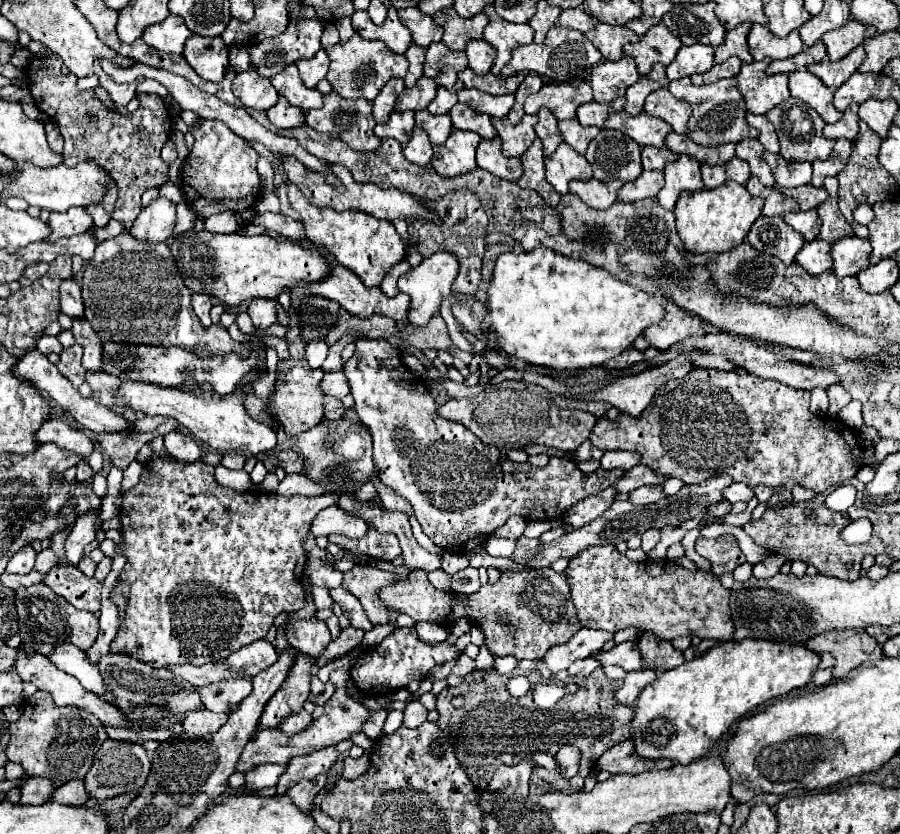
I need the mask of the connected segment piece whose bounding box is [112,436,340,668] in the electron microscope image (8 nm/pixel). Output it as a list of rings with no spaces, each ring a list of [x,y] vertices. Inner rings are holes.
[[[162,436],[154,438],[150,444],[154,448],[154,454],[152,454],[152,460],[144,464],[140,482],[122,494],[124,504],[122,504],[122,512],[120,512],[120,522],[122,522],[122,534],[124,534],[122,554],[126,558],[126,566],[122,568],[118,580],[128,582],[130,592],[128,592],[128,606],[126,606],[124,622],[112,642],[112,652],[130,654],[136,660],[146,662],[154,668],[166,668],[166,666],[176,666],[176,664],[192,664],[192,666],[202,666],[208,662],[218,664],[228,654],[232,654],[234,650],[240,650],[248,642],[266,638],[266,634],[278,614],[298,612],[304,606],[304,590],[302,590],[304,576],[302,574],[304,574],[304,566],[306,566],[306,552],[302,548],[302,540],[308,534],[314,516],[326,506],[336,506],[340,494],[324,494],[324,496],[316,496],[316,498],[302,498],[302,496],[282,498],[278,494],[266,494],[266,492],[258,492],[258,490],[238,492],[232,488],[224,488],[216,482],[214,466],[208,466],[204,462],[186,464],[186,462],[168,462],[168,460],[156,458],[156,454],[164,452]]]

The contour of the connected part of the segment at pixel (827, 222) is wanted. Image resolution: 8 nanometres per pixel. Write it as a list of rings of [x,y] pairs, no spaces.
[[[826,178],[824,188],[828,190],[830,196],[826,202],[822,202],[818,206],[818,216],[822,220],[822,228],[820,228],[818,238],[834,244],[846,236],[854,236],[854,234],[838,210],[838,182],[836,182],[836,178]]]

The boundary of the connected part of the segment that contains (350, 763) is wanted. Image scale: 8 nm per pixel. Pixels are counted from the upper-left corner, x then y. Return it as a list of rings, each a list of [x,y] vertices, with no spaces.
[[[346,757],[343,762],[344,768],[341,776],[348,779],[354,779],[361,776],[370,767],[369,757],[360,757],[359,763],[356,759]]]

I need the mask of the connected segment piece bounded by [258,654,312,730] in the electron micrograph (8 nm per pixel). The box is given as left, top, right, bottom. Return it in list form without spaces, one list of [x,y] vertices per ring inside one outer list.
[[[296,654],[296,662],[294,662],[286,682],[266,704],[264,714],[258,722],[258,730],[278,728],[280,722],[288,714],[298,714],[302,710],[302,704],[310,696],[310,676],[312,676],[310,668],[312,668],[312,658],[308,658],[304,654]]]

